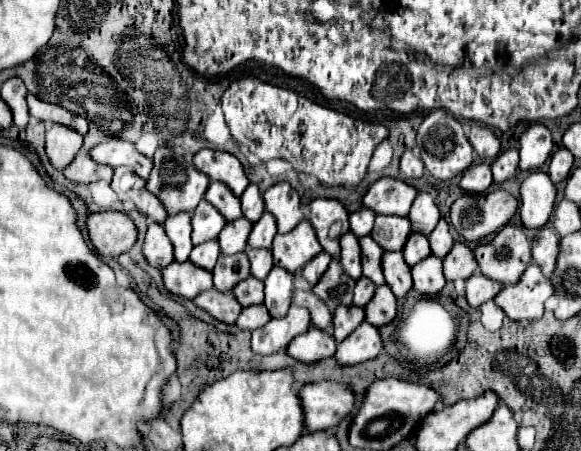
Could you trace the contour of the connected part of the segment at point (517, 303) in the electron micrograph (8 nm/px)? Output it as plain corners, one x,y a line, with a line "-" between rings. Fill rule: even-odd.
530,264
516,286
504,286
494,302
504,314
514,320
538,320
544,314
544,302
552,296
552,284
540,274
536,264

